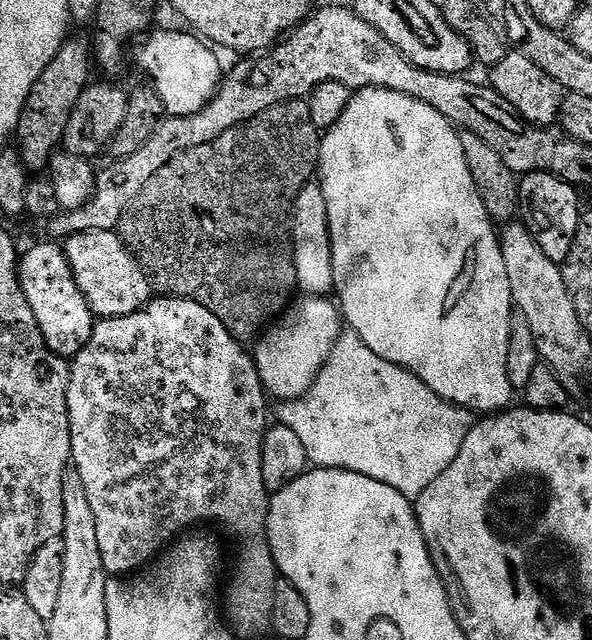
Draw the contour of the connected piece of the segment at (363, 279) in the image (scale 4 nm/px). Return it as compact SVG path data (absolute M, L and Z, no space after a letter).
M365 86L353 93L350 104L346 104L346 112L338 116L338 120L329 130L323 131L320 140L318 181L326 196L328 227L332 241L332 288L338 299L343 321L352 325L349 326L351 333L362 339L366 348L370 348L370 352L382 356L382 360L390 360L390 364L398 364L404 370L417 374L437 396L457 408L477 410L477 415L480 416L492 416L509 409L513 405L514 393L512 381L506 372L506 352L510 348L510 328L514 313L510 276L506 276L506 260L502 260L497 227L492 227L495 226L494 219L488 215L486 204L474 184L470 164L466 164L466 152L462 152L460 130L453 126L450 119L442 116L442 112L438 112L430 104L422 104L422 100L414 100L414 96L406 96L402 92L377 86Z

